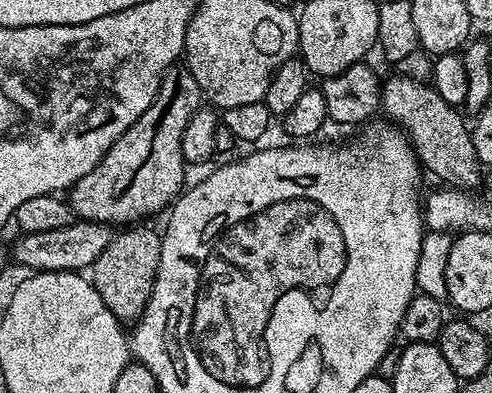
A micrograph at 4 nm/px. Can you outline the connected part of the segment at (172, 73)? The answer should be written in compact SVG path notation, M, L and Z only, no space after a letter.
M188 66L170 67L161 77L155 101L147 105L147 113L143 113L143 117L107 149L99 165L68 192L67 202L73 208L74 216L96 223L133 225L148 220L145 218L156 211L164 212L186 186L183 129L187 129L187 121L191 121L193 114L202 107L199 81L195 81Z

